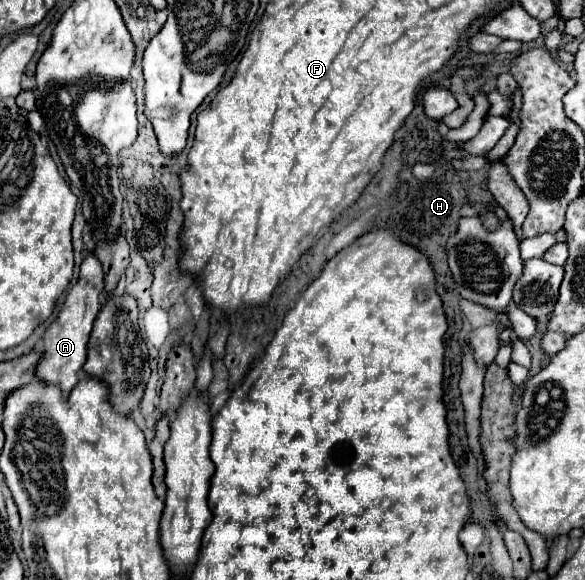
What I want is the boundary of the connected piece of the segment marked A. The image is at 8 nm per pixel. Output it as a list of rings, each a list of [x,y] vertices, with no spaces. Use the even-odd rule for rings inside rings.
[[[86,252],[82,266],[80,266],[80,276],[78,284],[68,292],[64,308],[58,312],[58,318],[54,324],[50,324],[44,332],[44,358],[36,368],[38,378],[44,382],[58,382],[62,392],[68,396],[70,390],[78,382],[78,374],[82,364],[86,362],[86,344],[88,336],[92,332],[92,324],[96,320],[96,314],[100,310],[100,292],[104,290],[104,274],[102,274],[102,264],[96,258],[94,252]]]

